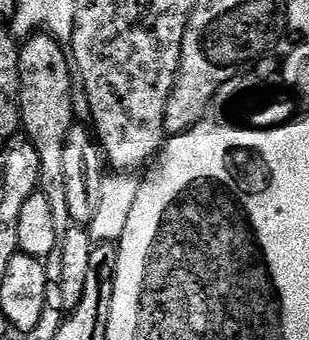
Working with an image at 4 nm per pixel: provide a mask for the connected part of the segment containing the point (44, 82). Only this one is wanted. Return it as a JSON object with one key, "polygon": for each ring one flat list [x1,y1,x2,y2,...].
{"polygon":[[38,32,36,34,30,34,29,37,24,39,19,46,19,80,21,81,21,130,23,131,25,137,31,140,31,144,35,144,35,152,39,154,39,180,41,181,39,193,43,196,47,196,47,201,51,204,51,212,53,213,55,227,55,249,51,252,51,255,43,260,45,264,45,275,47,276,47,280,51,286,57,286,60,285,63,278,63,239,67,236,70,226,74,225,71,220,71,212,67,212,67,182,63,180,63,148,67,144,67,132,75,124,75,118,73,118,73,82,75,86,75,76,71,71,71,58,67,53,66,47,47,33]]}

